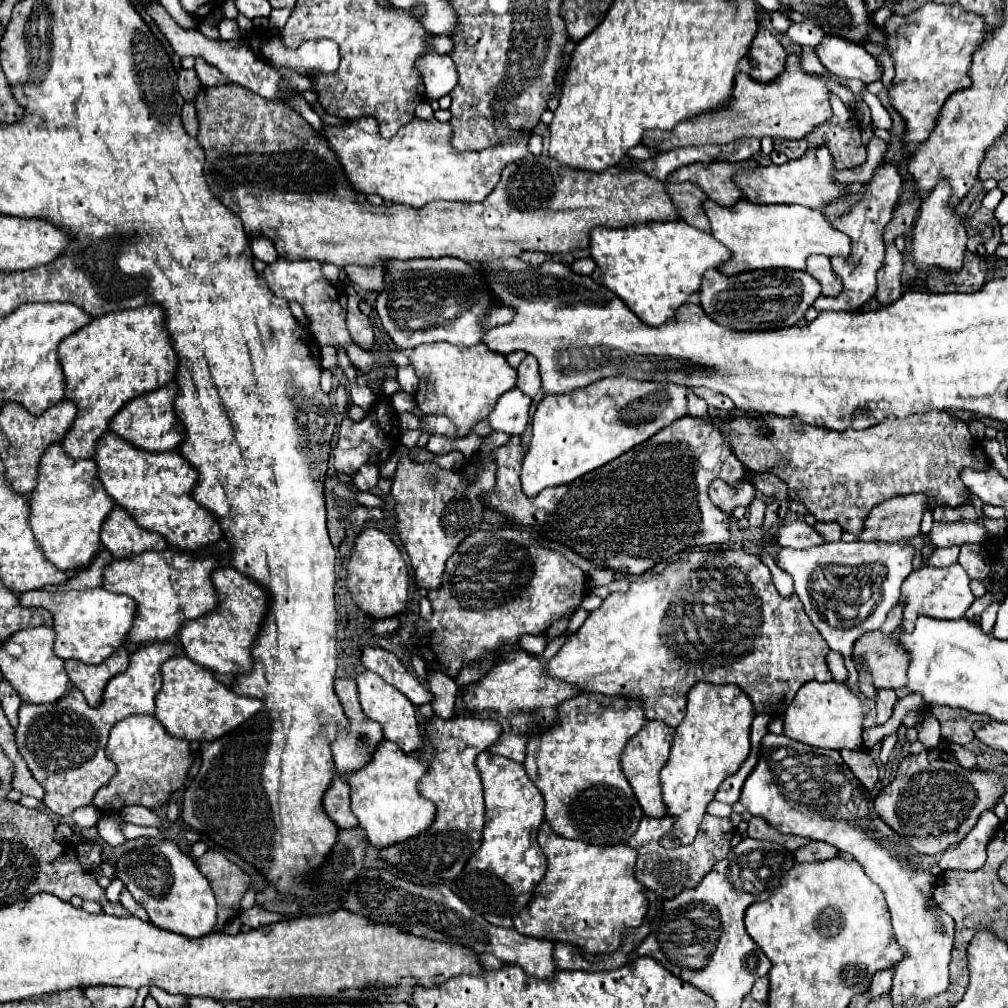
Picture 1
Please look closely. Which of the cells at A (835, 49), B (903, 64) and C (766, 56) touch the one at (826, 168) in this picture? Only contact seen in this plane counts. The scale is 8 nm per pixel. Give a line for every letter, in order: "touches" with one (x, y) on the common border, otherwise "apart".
A: apart
B: apart
C: apart

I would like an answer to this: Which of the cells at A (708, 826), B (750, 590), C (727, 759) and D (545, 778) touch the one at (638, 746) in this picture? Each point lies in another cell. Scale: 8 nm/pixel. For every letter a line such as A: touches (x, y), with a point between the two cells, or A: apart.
A: touches (654, 817)
B: touches (662, 721)
C: touches (660, 772)
D: touches (624, 774)

